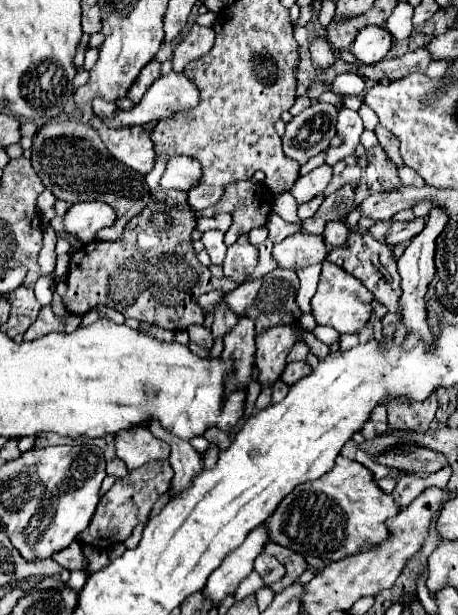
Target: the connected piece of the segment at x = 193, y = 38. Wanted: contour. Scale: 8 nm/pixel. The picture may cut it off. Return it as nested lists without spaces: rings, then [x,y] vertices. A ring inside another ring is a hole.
[[[195,23],[187,32],[187,36],[173,50],[173,60],[171,60],[173,70],[183,72],[183,68],[191,60],[197,60],[203,54],[207,54],[213,46],[213,38],[215,38],[215,32],[212,27],[204,27]]]

